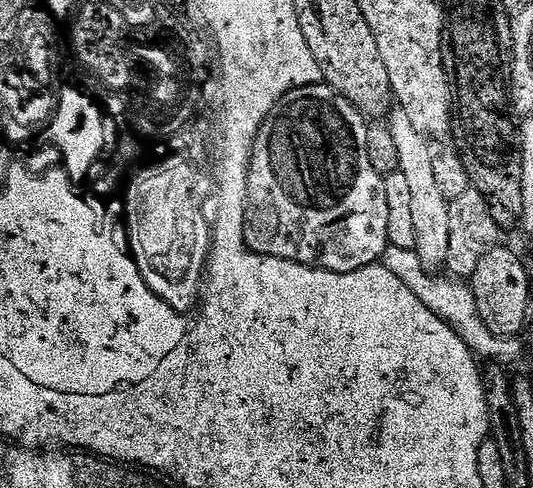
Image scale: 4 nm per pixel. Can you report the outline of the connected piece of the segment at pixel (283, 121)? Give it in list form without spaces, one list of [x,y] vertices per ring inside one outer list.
[[[327,84],[303,86],[297,90],[291,90],[289,94],[282,96],[282,100],[278,100],[278,104],[270,112],[270,116],[266,116],[266,120],[254,140],[252,159],[248,168],[248,211],[245,220],[245,240],[254,253],[290,260],[303,266],[314,266],[318,270],[329,270],[339,274],[375,266],[381,261],[389,246],[386,220],[390,218],[390,210],[386,208],[385,175],[379,174],[375,164],[372,163],[372,154],[368,151],[368,126],[364,122],[367,122],[365,115],[361,114],[354,104],[350,104],[350,100],[346,100]]]

